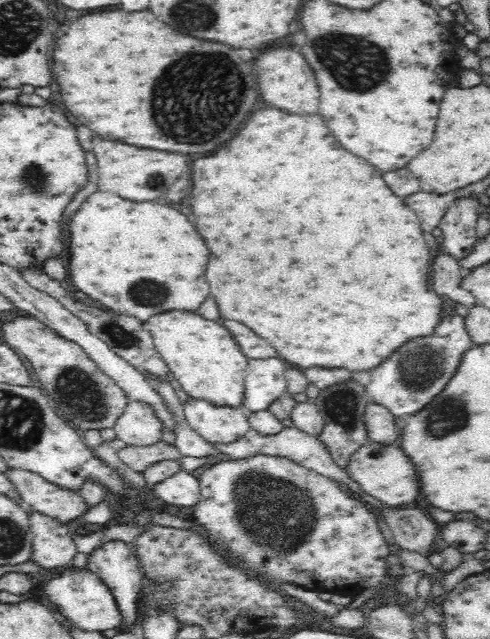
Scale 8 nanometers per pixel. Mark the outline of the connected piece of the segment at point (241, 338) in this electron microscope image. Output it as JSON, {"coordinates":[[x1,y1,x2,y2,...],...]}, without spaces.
{"coordinates":[[221,319,217,323,225,331,228,331,228,334,233,337,233,341,239,346,243,355,249,360,278,357,277,353,273,353,273,349,265,341,261,341,253,331,245,329,245,325,241,325,237,321,229,321,229,319]]}

